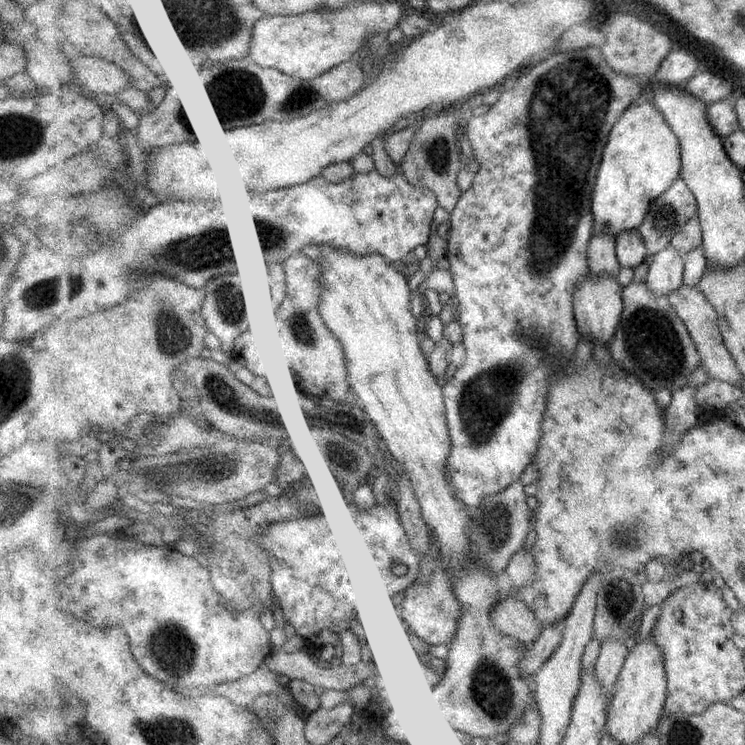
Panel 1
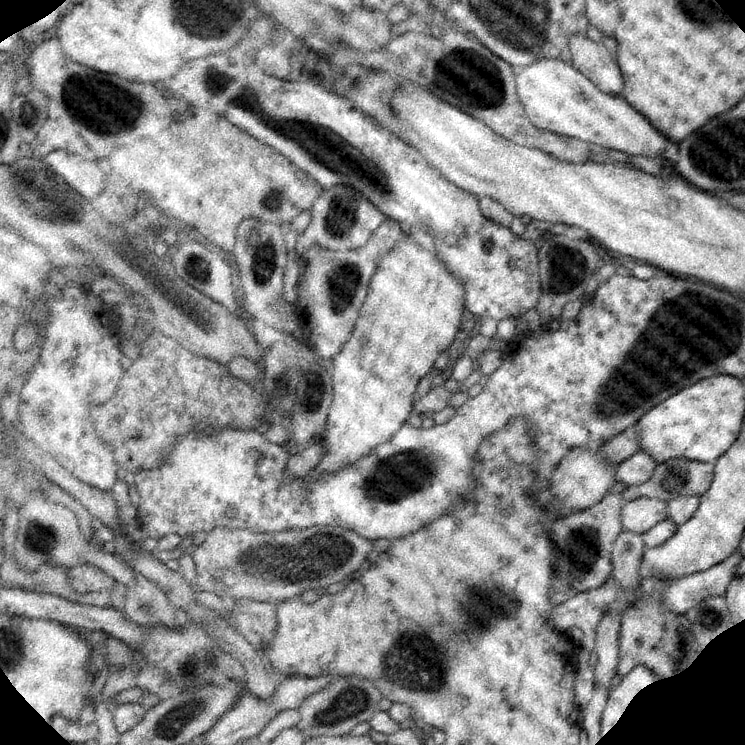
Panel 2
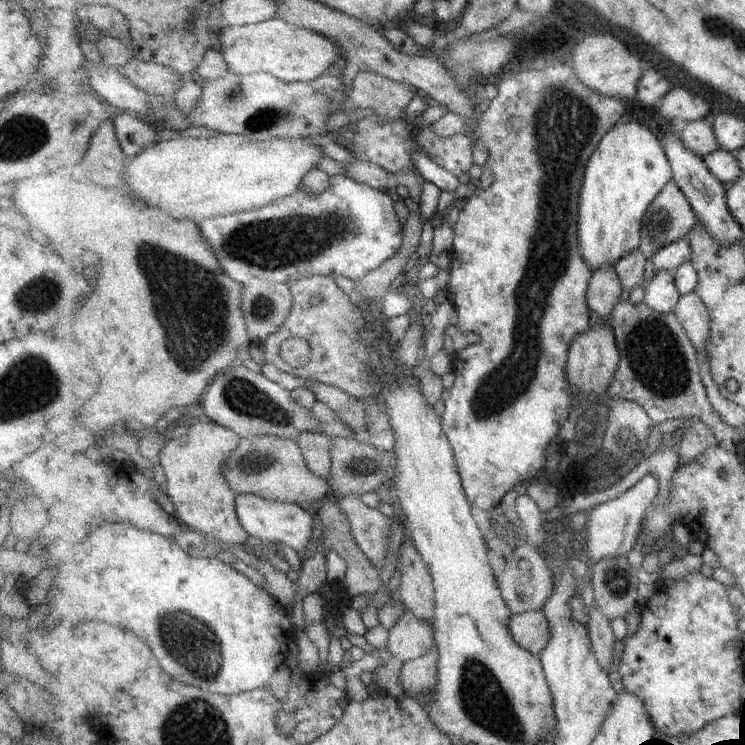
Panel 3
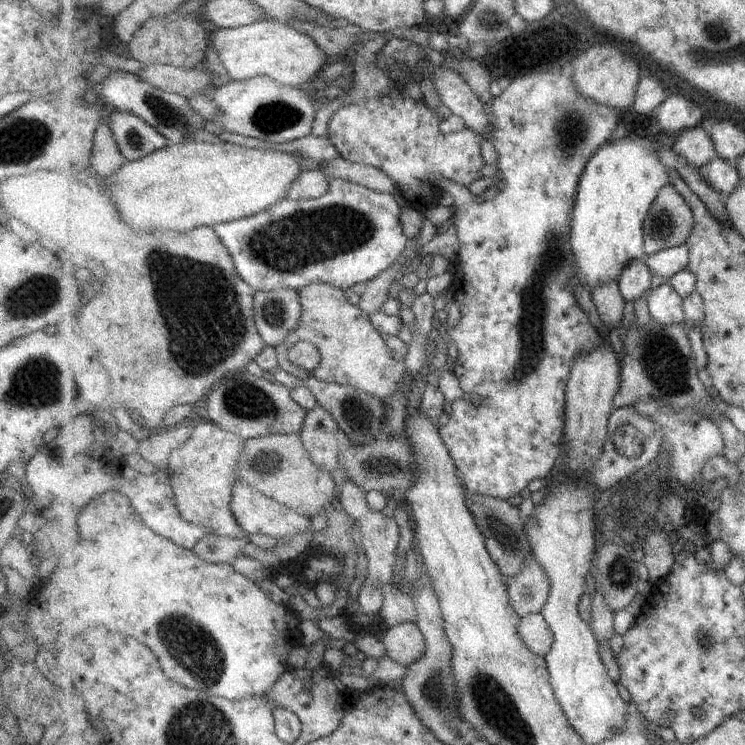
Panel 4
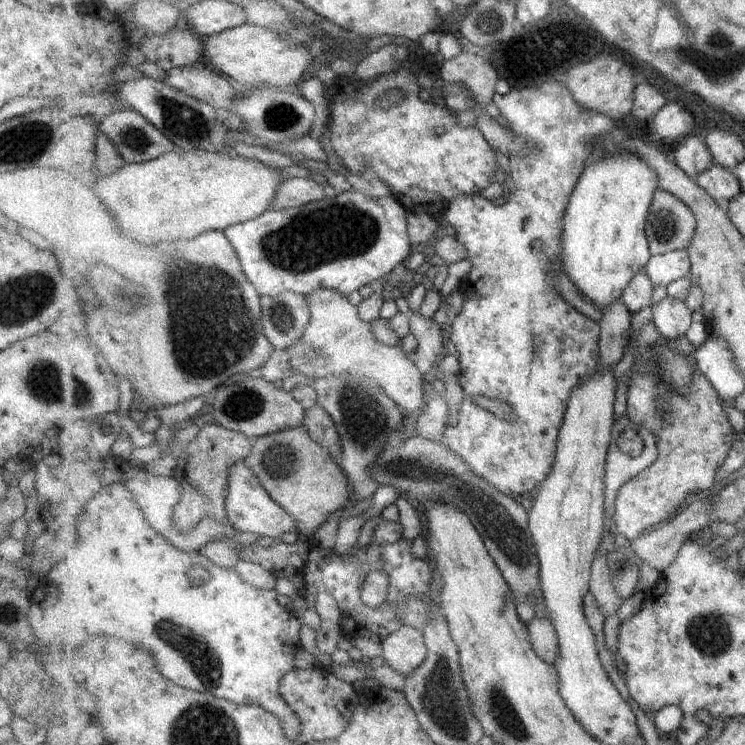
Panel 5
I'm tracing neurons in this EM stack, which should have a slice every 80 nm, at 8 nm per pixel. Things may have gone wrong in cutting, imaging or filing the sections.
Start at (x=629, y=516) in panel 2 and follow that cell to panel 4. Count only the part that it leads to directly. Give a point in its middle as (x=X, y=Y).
(x=666, y=306)

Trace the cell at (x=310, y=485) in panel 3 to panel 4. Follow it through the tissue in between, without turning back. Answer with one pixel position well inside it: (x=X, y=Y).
(x=279, y=465)

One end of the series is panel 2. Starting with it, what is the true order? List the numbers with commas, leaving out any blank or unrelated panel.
2, 1, 3, 4, 5

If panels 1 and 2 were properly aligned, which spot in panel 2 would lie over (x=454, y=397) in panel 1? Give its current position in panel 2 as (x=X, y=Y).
(x=401, y=445)

